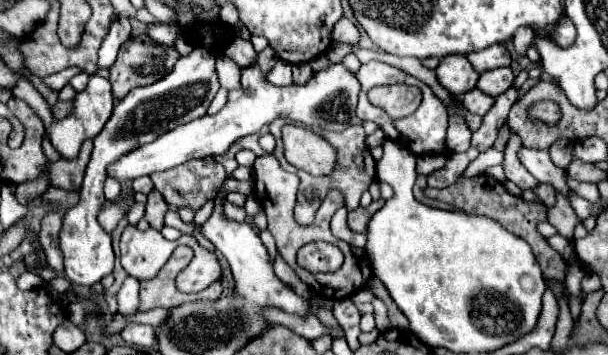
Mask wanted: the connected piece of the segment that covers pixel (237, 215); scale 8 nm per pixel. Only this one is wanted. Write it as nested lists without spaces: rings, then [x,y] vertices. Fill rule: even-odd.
[[[230,201],[224,203],[224,215],[226,215],[230,221],[238,221],[238,223],[244,223],[244,219],[246,219],[244,207],[234,207]]]

